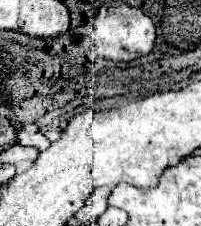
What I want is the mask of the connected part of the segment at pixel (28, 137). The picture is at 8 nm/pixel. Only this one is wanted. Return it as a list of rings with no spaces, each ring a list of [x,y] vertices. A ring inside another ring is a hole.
[[[18,130],[18,144],[22,146],[34,146],[38,150],[46,150],[50,146],[50,140],[40,134],[40,132],[26,132],[26,130]]]

